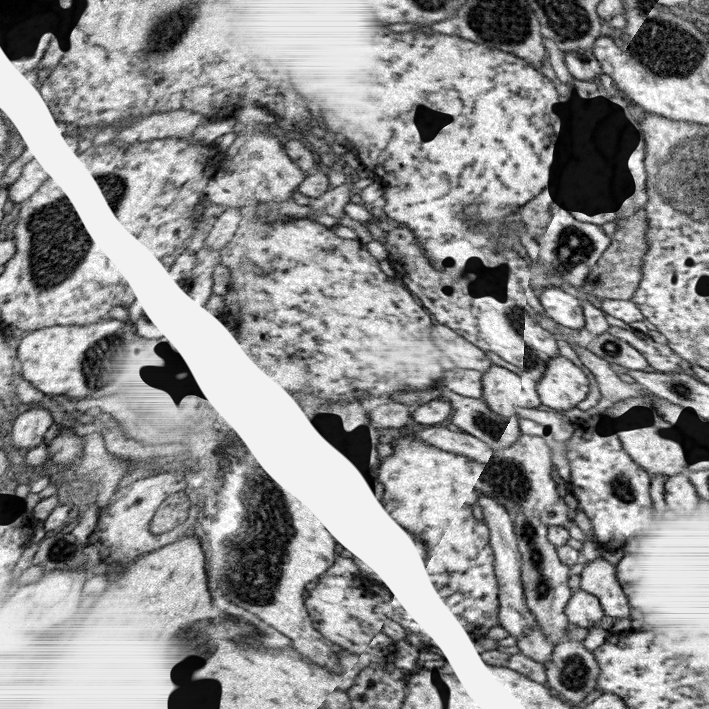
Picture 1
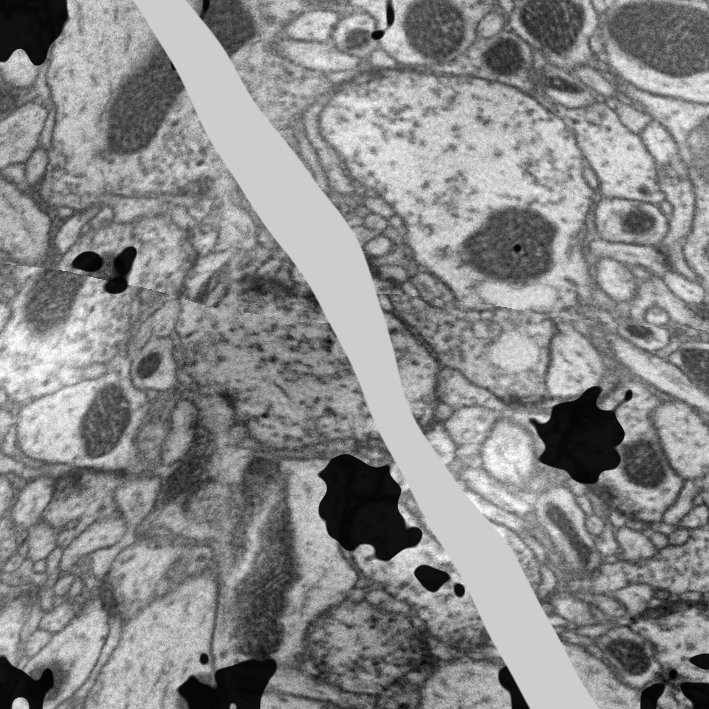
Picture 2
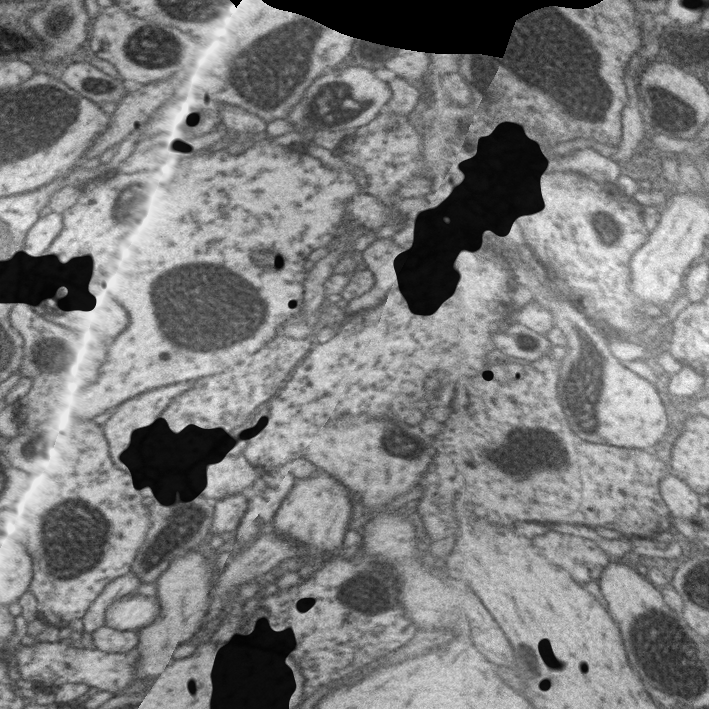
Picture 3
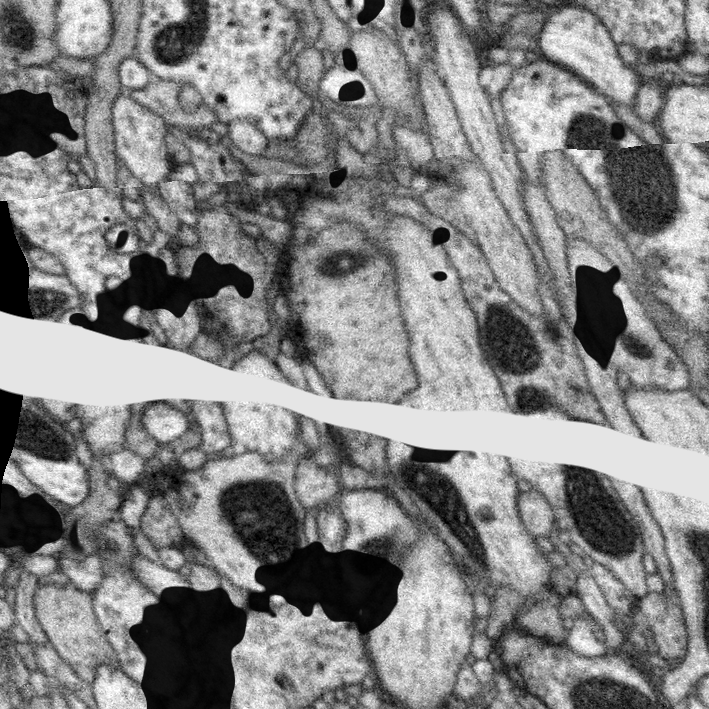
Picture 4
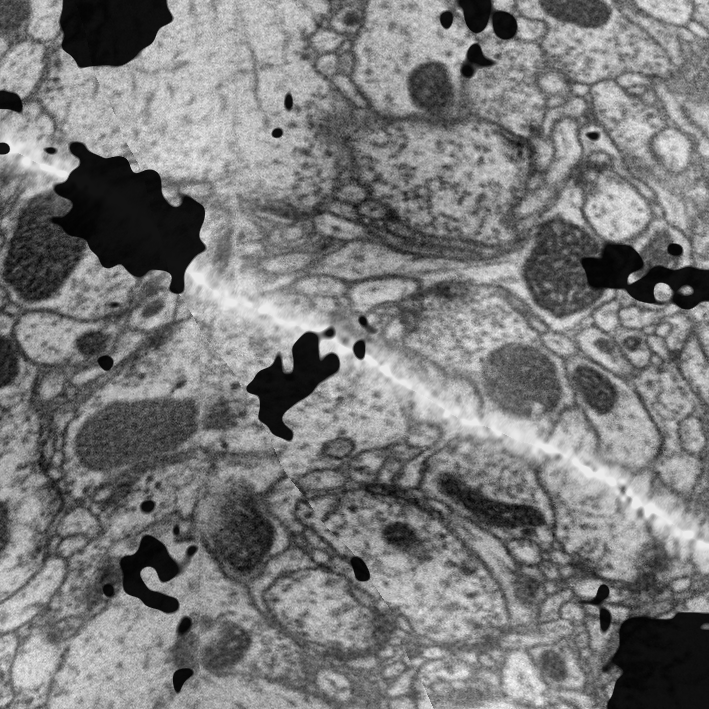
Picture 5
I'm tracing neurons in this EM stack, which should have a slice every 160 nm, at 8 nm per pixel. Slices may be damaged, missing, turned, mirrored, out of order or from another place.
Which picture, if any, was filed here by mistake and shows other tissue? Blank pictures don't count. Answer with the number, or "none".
4

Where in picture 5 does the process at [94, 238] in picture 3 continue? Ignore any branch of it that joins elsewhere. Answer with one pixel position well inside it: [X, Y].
[617, 212]

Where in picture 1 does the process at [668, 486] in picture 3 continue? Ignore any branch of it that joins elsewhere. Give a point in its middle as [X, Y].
[28, 429]

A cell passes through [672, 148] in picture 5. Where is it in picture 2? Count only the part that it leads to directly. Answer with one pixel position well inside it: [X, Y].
[673, 176]

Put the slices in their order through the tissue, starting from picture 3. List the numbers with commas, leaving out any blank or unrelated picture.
3, 2, 1, 5

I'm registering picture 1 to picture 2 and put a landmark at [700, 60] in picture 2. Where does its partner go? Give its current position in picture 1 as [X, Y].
[684, 67]

